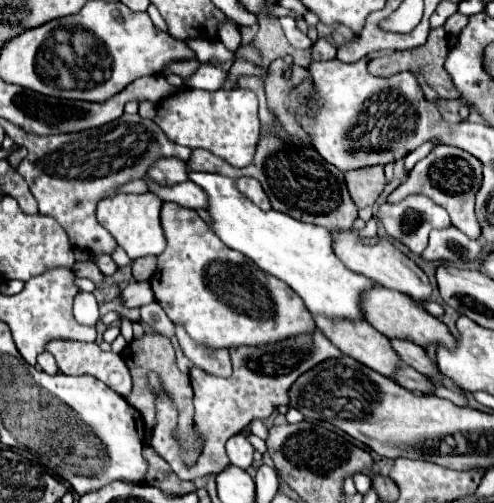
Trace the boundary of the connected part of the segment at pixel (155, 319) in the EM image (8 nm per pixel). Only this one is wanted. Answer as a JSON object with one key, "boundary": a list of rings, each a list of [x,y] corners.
{"boundary":[[[156,301],[148,303],[148,305],[142,305],[140,307],[140,317],[150,329],[154,329],[154,331],[158,331],[158,333],[162,333],[166,337],[174,335],[174,323],[168,319],[164,309]]]}

